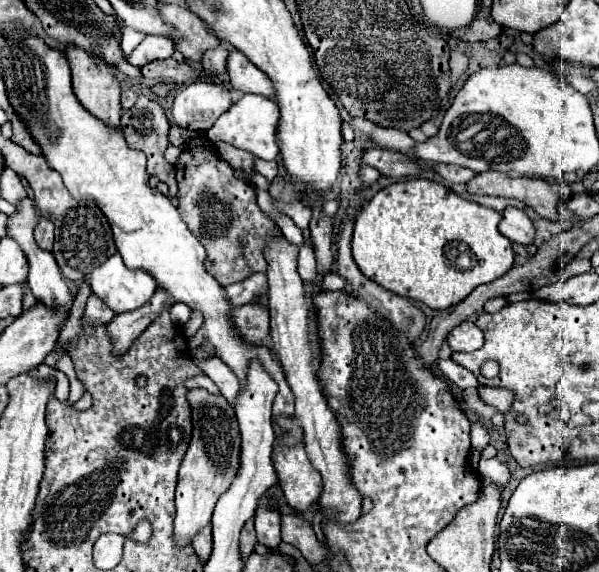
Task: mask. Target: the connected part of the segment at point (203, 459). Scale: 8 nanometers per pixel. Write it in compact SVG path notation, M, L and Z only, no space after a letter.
M192 388L186 396L192 408L192 440L180 466L180 478L176 488L176 520L174 542L186 546L186 538L194 538L212 518L212 510L232 484L240 464L240 430L232 406L222 394L210 394L204 388Z

